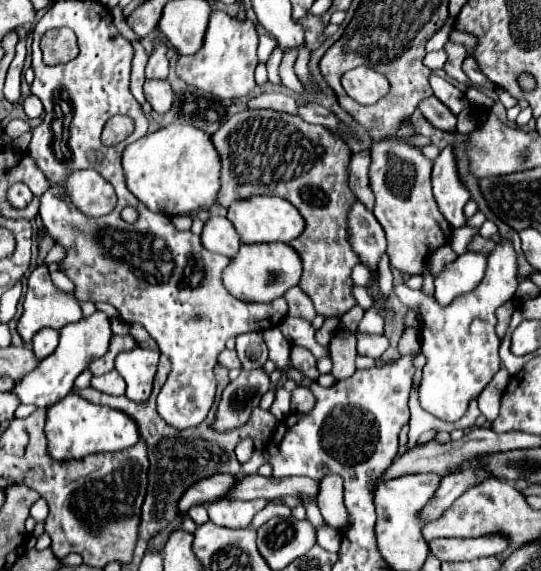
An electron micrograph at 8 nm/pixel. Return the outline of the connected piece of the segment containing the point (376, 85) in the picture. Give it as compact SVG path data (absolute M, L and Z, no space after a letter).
M358 67L342 77L342 87L360 105L374 105L390 91L390 81L374 69Z

